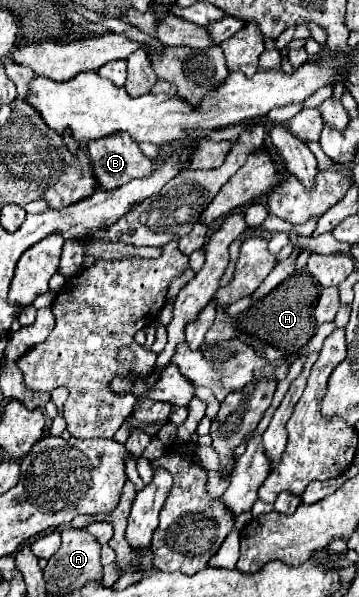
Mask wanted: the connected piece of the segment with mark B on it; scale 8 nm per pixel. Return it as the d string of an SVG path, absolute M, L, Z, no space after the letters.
M128 134L88 142L94 176L104 190L114 190L134 178L148 178L154 164L142 154L138 144Z

